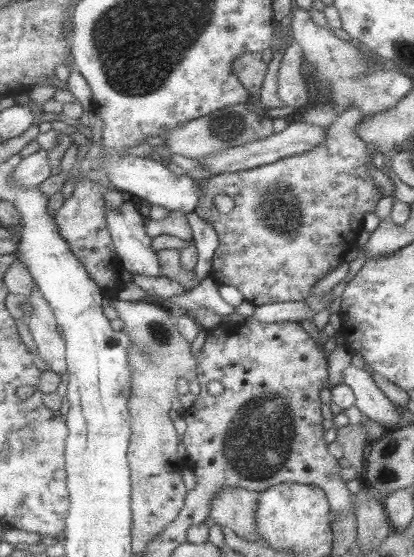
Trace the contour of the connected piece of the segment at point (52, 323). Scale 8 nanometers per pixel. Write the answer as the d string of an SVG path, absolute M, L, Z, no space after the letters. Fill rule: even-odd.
M38 286L30 301L33 312L28 323L38 343L39 353L50 369L64 375L64 371L69 372L68 346L67 339L62 337L63 330L55 308Z

